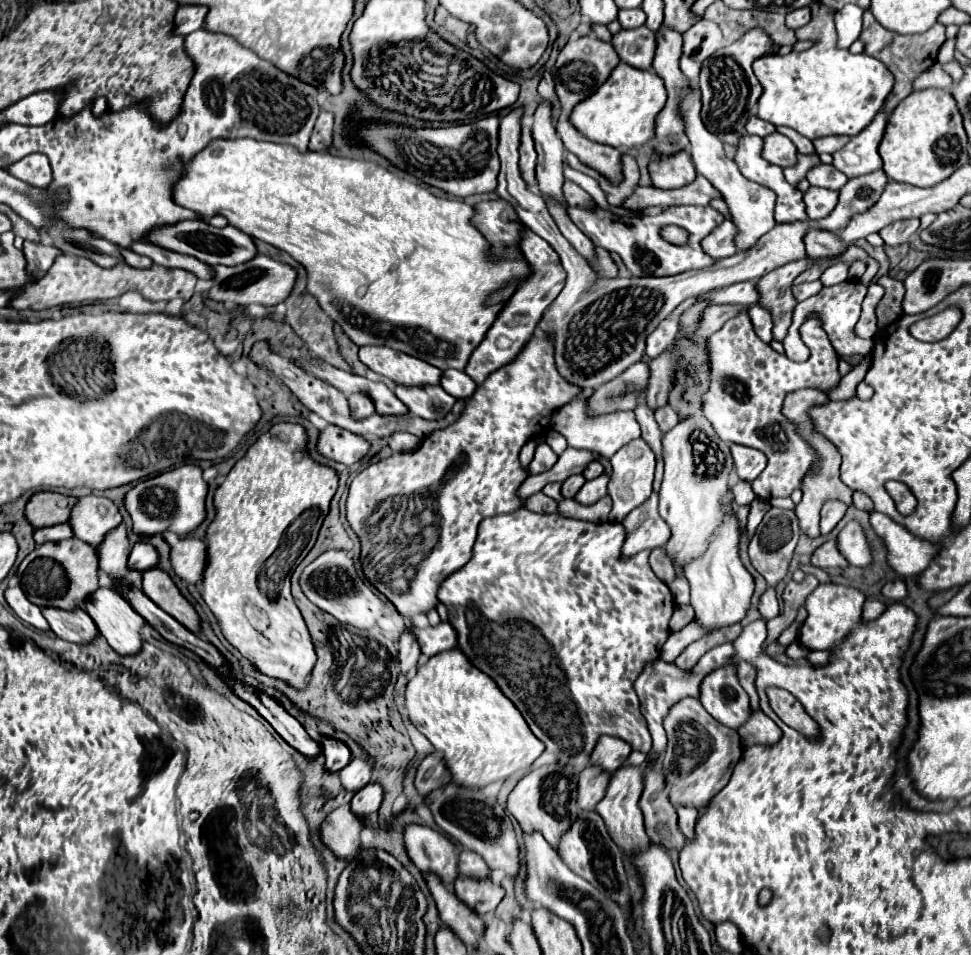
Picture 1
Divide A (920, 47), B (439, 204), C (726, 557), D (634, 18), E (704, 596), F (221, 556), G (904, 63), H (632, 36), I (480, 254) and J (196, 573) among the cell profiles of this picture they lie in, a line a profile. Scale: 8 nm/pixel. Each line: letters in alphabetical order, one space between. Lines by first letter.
A G
B I
C E
D
F
H
J

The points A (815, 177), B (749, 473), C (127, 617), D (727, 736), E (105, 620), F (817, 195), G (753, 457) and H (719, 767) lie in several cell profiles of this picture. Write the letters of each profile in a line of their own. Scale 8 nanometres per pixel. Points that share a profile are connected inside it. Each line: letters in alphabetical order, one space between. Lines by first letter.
A
B G
C E
D H
F

